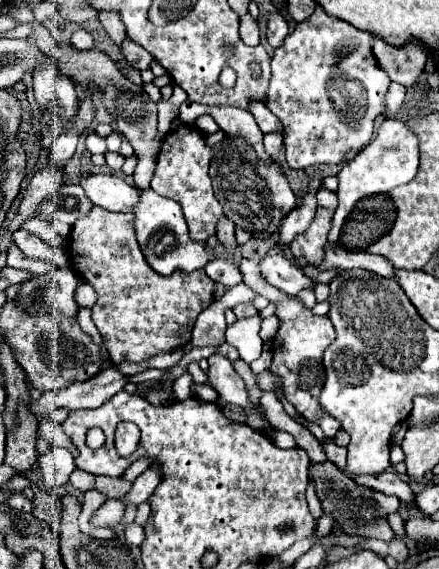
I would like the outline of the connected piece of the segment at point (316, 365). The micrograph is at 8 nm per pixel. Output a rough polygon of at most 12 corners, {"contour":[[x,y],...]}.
{"contour":[[239,259],[243,283],[277,305],[271,371],[299,415],[335,437],[341,423],[319,405],[329,317],[265,281]]}

